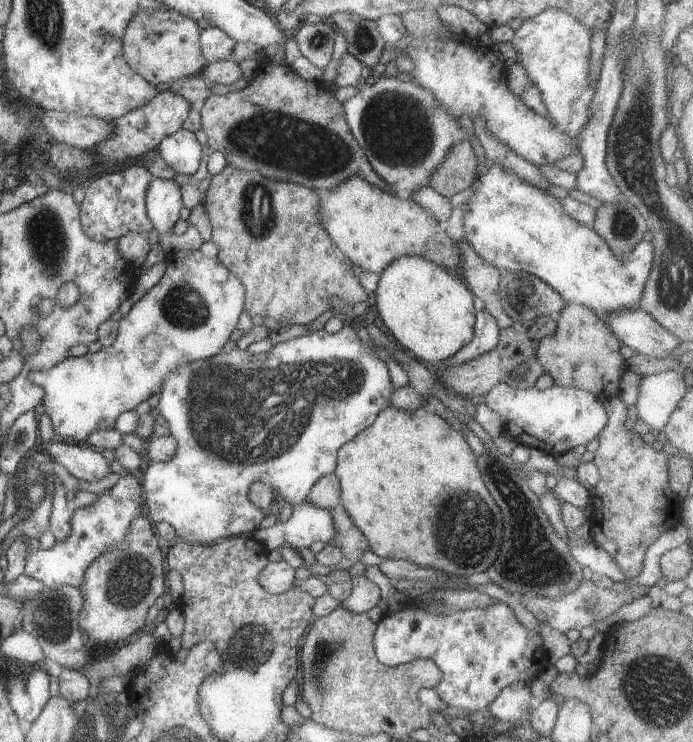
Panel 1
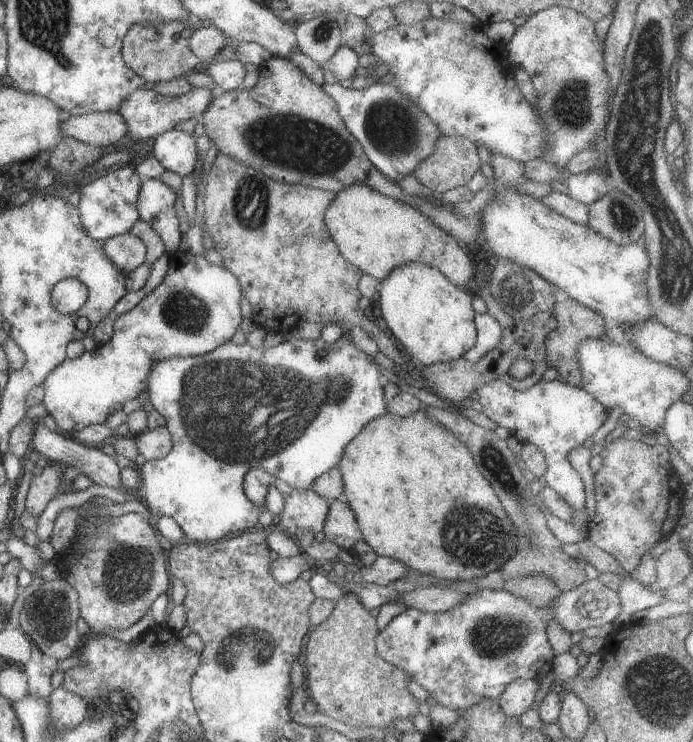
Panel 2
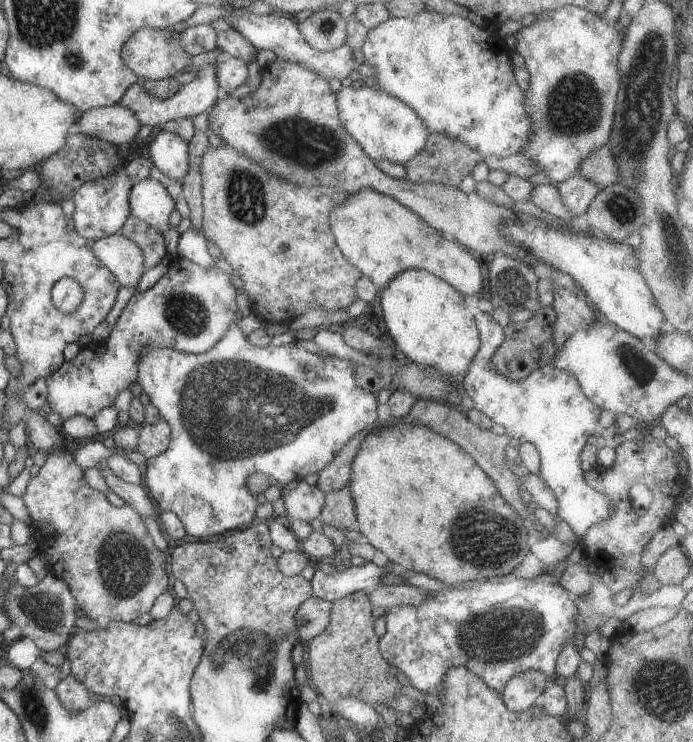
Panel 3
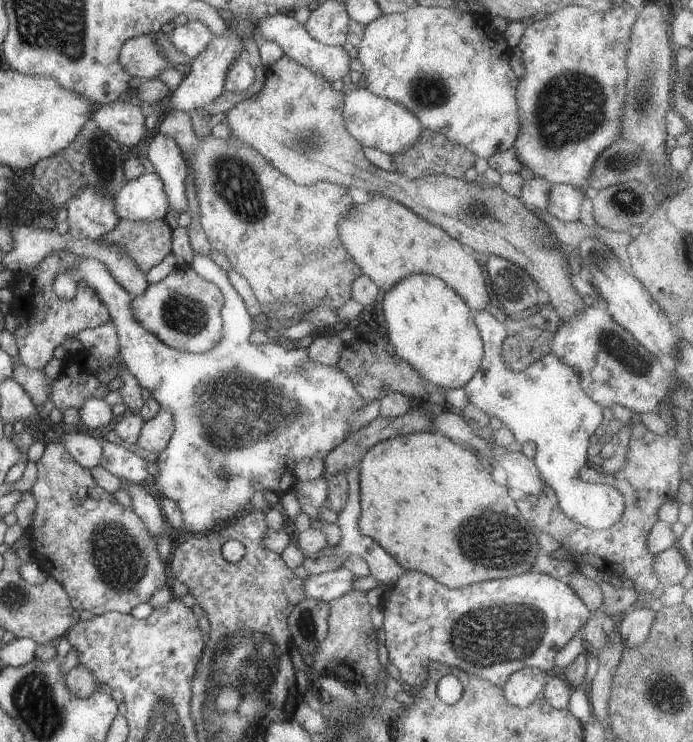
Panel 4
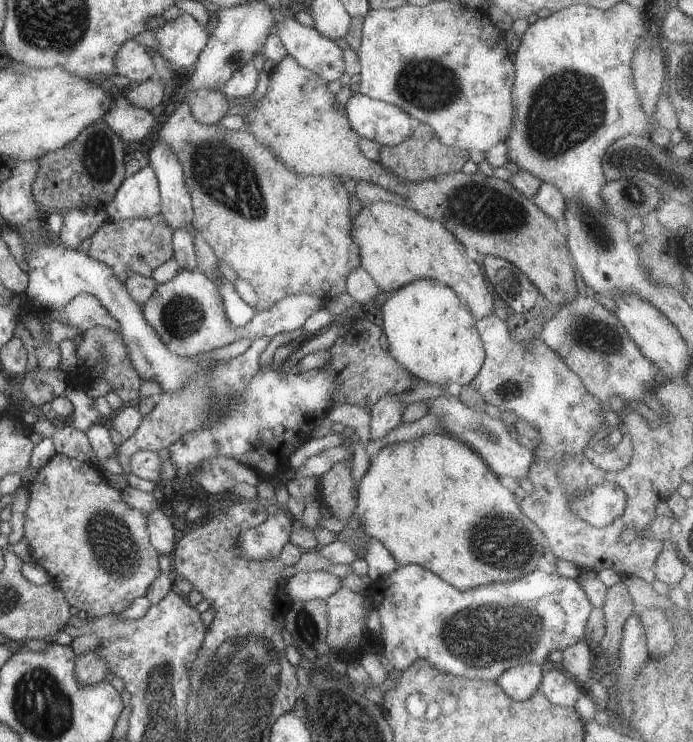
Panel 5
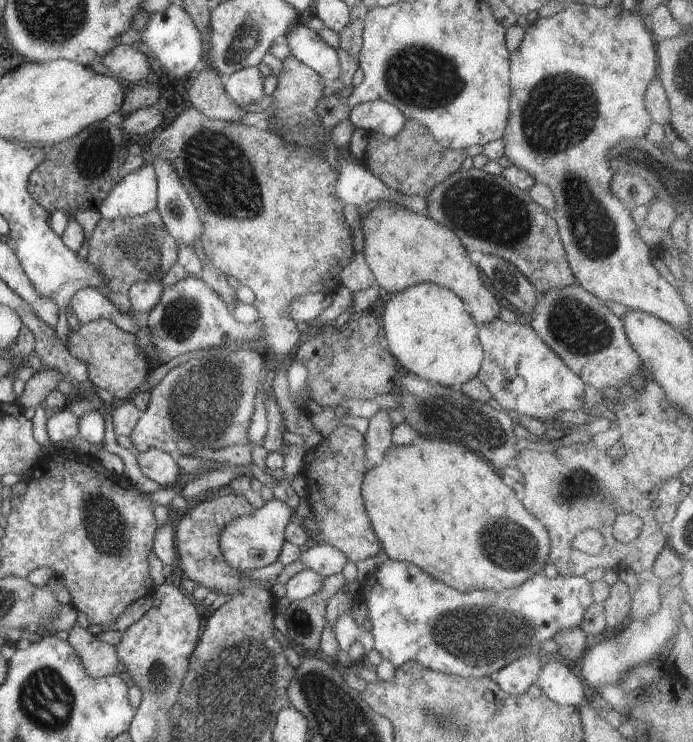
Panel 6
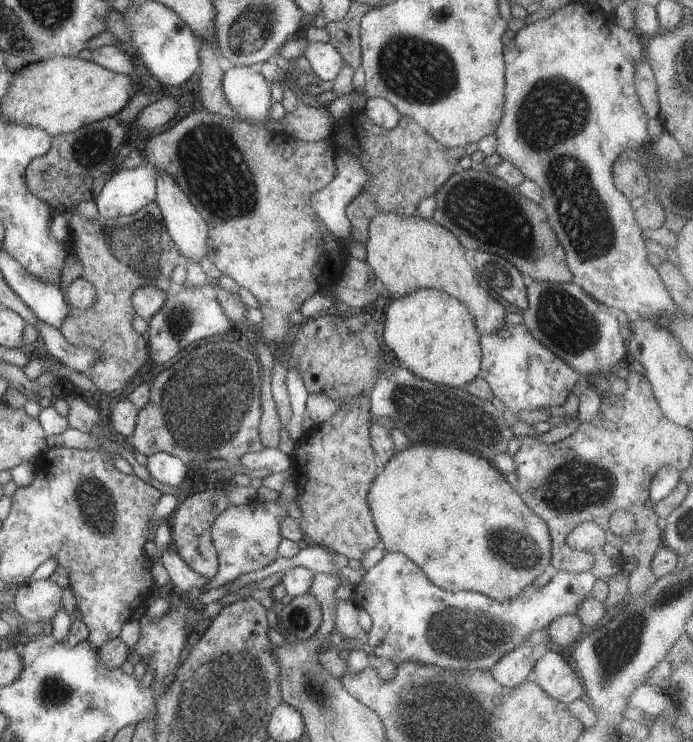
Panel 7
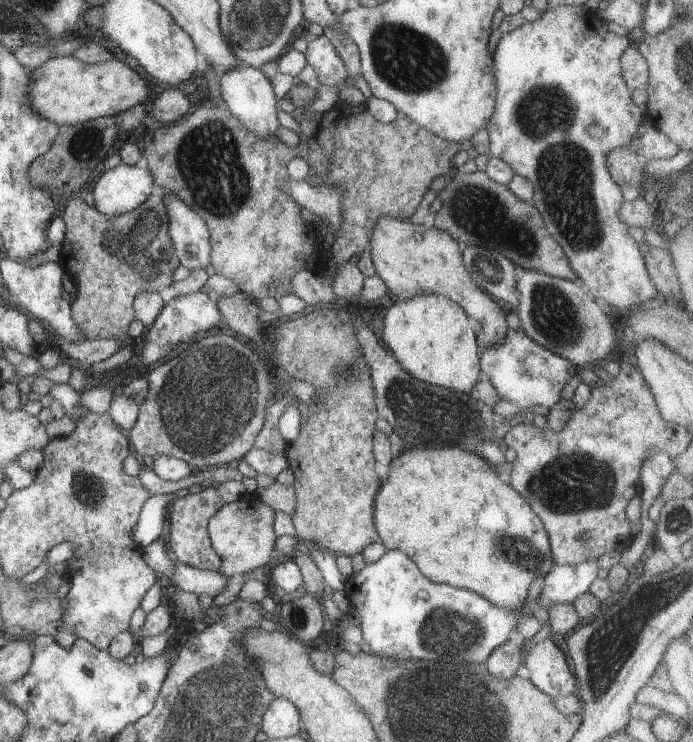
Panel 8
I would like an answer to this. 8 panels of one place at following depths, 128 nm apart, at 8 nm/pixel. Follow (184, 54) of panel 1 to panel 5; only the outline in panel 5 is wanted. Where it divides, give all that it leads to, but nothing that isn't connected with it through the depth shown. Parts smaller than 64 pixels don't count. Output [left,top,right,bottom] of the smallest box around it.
[116,39,155,82]

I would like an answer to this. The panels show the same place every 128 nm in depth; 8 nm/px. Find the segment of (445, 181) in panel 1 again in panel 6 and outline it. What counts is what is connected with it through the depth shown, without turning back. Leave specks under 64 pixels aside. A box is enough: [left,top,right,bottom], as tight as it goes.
[364,119,467,197]

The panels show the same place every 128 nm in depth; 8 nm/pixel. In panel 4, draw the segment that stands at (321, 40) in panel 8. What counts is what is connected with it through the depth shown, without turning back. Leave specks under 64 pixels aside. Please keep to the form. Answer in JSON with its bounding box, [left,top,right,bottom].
[252,11,350,82]

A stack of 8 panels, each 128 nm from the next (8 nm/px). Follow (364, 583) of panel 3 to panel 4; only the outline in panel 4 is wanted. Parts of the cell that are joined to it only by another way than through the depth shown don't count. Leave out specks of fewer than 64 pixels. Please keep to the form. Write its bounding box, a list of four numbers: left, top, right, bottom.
[303,567,355,603]

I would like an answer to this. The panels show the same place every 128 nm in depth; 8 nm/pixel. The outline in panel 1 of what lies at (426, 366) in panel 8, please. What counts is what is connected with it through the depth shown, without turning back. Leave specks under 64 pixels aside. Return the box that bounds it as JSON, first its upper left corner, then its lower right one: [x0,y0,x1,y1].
[372,256,477,366]

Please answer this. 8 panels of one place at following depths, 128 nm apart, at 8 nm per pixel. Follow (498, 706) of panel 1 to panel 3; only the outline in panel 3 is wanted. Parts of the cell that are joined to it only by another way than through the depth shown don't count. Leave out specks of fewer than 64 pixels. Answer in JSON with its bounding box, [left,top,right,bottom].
[502,671,550,712]

